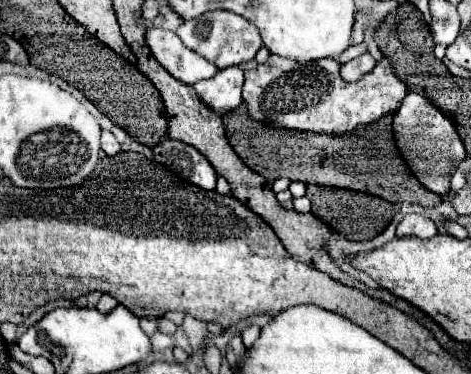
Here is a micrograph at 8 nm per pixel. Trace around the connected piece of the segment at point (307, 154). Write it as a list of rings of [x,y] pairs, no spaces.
[[[244,102],[222,118],[226,138],[234,152],[248,168],[264,176],[268,182],[288,178],[304,184],[358,190],[366,194],[376,194],[388,202],[410,202],[420,206],[438,206],[442,202],[438,194],[432,194],[422,188],[404,164],[392,138],[392,113],[368,124],[366,128],[346,132],[344,136],[298,132],[276,126],[264,128],[264,124],[248,116]]]

